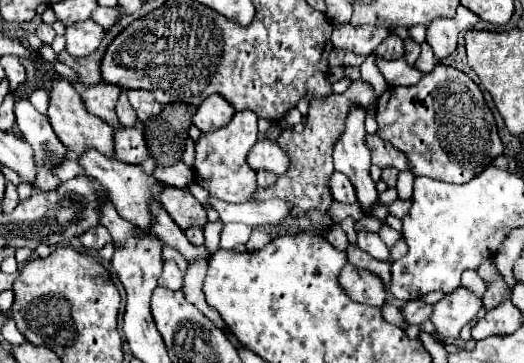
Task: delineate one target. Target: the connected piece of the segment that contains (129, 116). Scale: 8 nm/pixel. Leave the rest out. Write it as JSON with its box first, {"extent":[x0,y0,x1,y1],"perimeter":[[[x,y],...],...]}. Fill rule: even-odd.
{"extent":[116,89,136,127],"perimeter":[[[122,89],[120,97],[118,97],[118,105],[116,105],[116,113],[118,113],[118,119],[124,127],[132,127],[136,123],[136,113],[132,111],[132,105],[128,103],[128,95],[126,95],[126,89]]]}

